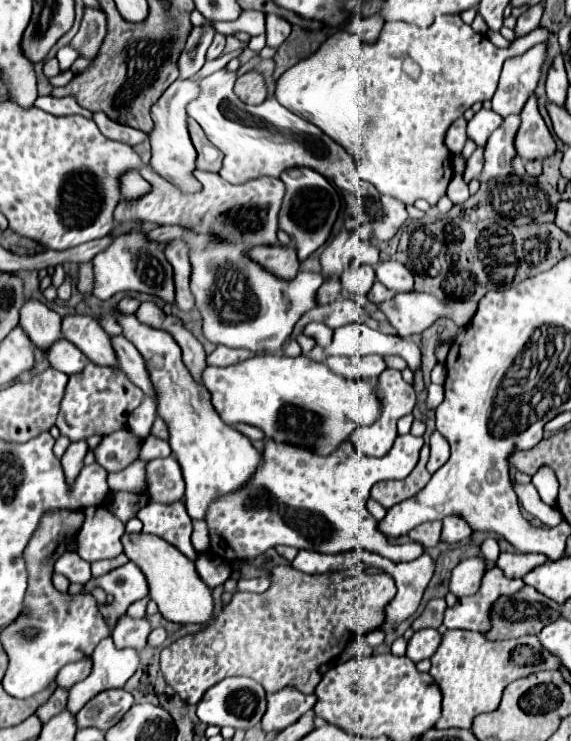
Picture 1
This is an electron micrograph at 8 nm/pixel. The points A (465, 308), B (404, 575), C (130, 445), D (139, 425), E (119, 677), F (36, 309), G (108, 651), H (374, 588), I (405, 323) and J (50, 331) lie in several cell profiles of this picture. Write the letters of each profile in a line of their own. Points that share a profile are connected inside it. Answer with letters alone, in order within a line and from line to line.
A I
B
C
D
E G
F J
H

